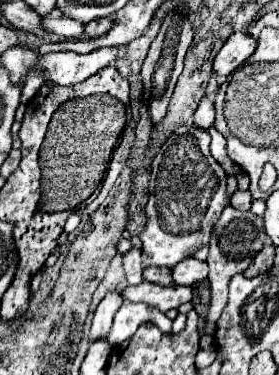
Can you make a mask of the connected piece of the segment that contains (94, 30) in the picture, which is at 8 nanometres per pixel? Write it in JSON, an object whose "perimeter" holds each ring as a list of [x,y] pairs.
{"perimeter":[[[103,17],[103,19],[95,19],[95,21],[87,23],[87,25],[85,25],[85,33],[87,33],[89,37],[97,39],[97,37],[105,35],[111,27],[113,27],[113,21],[111,21],[109,17]]]}

